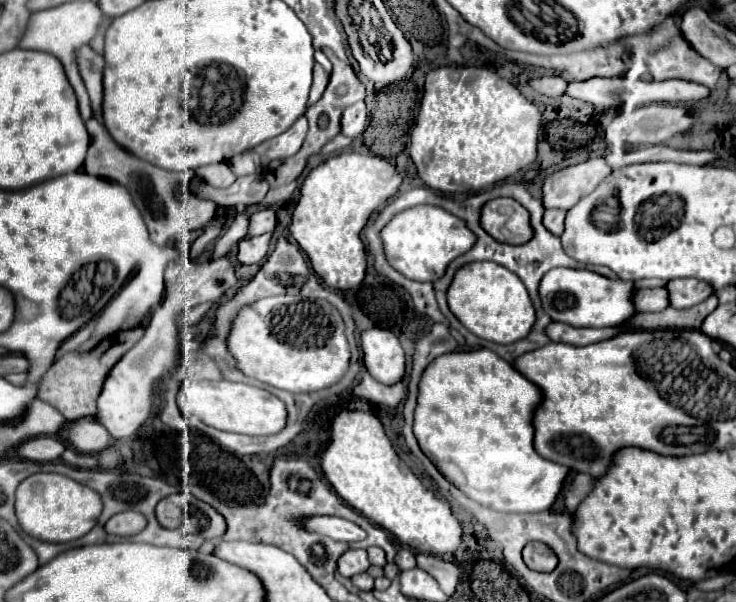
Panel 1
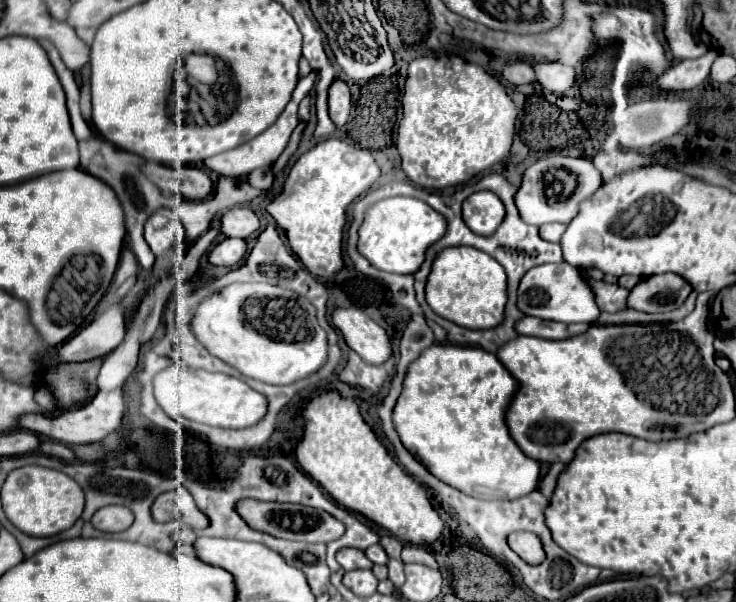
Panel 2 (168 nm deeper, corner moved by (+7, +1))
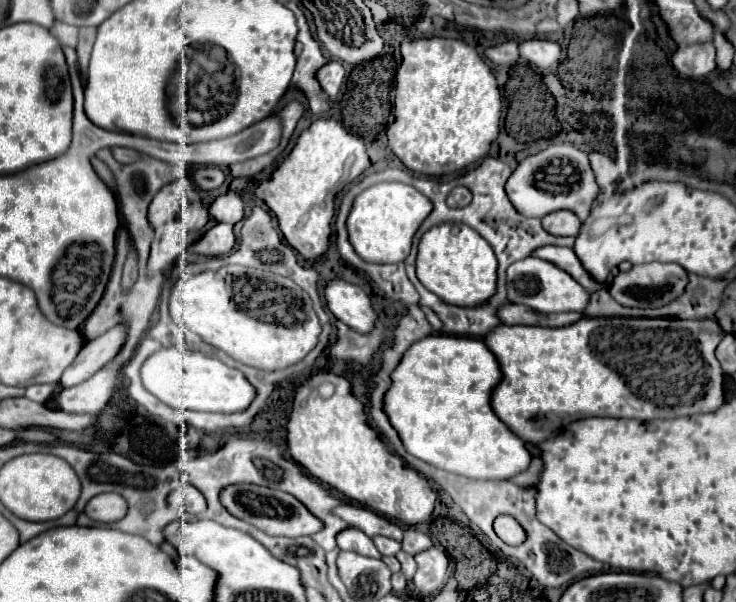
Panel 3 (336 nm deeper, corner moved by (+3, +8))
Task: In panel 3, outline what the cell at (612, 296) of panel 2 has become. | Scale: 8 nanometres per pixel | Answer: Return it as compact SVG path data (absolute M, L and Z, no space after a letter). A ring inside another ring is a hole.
M544 246L536 252L532 252L532 256L544 258L556 266L560 266L564 272L572 274L572 278L576 278L576 282L580 282L580 286L584 286L584 290L588 290L590 294L596 290L606 288L606 284L598 284L592 280L592 276L582 268L578 256L574 254L572 248L562 248L562 246Z

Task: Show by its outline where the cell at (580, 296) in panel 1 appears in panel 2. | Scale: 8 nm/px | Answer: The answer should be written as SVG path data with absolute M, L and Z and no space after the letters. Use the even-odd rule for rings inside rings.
M546 263L530 269L518 287L518 309L524 315L538 319L560 321L560 323L596 323L600 317L600 307L596 307L596 297L588 289L588 279L580 273L578 267L562 263Z

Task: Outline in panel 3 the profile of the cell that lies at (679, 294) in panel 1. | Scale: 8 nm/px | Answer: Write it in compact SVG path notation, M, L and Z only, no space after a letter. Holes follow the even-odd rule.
M652 262L652 264L636 264L628 272L620 272L614 276L610 284L610 296L630 308L660 308L672 300L676 300L688 284L686 270L678 264L662 264L662 262Z

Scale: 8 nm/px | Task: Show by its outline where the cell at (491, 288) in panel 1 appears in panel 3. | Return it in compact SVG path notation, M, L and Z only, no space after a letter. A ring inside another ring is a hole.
M446 222L422 234L416 256L416 274L420 282L448 304L478 306L496 290L498 262L490 244L466 224Z

